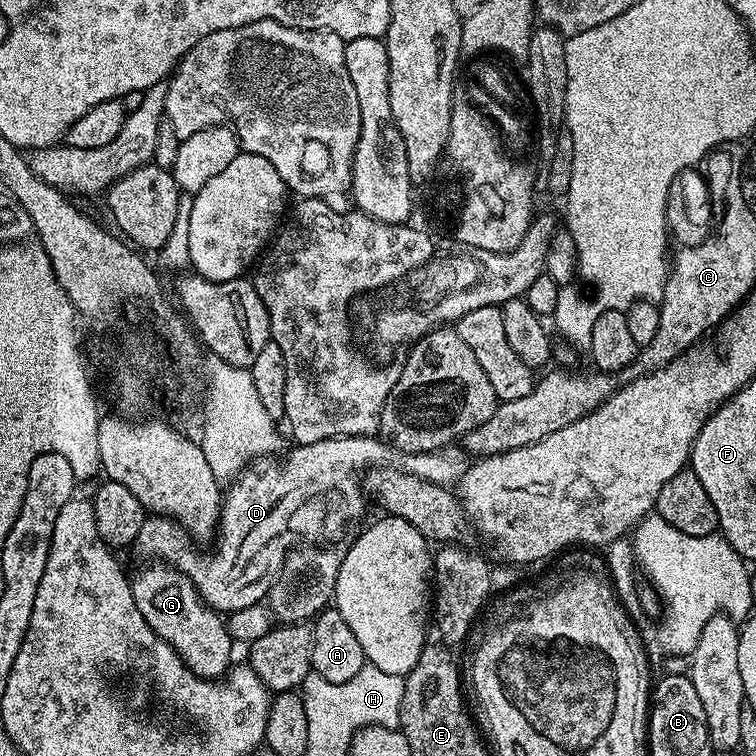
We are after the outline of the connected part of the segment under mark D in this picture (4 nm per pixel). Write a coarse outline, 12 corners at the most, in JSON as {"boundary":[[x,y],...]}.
{"boundary":[[335,436],[251,461],[203,556],[168,516],[135,551],[221,614],[267,597],[297,546],[364,512],[385,441]]}

